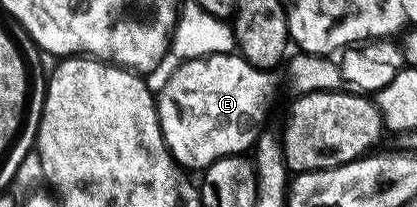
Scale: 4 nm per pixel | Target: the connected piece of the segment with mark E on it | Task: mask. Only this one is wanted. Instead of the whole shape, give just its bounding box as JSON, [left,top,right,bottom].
[155,52,277,170]

